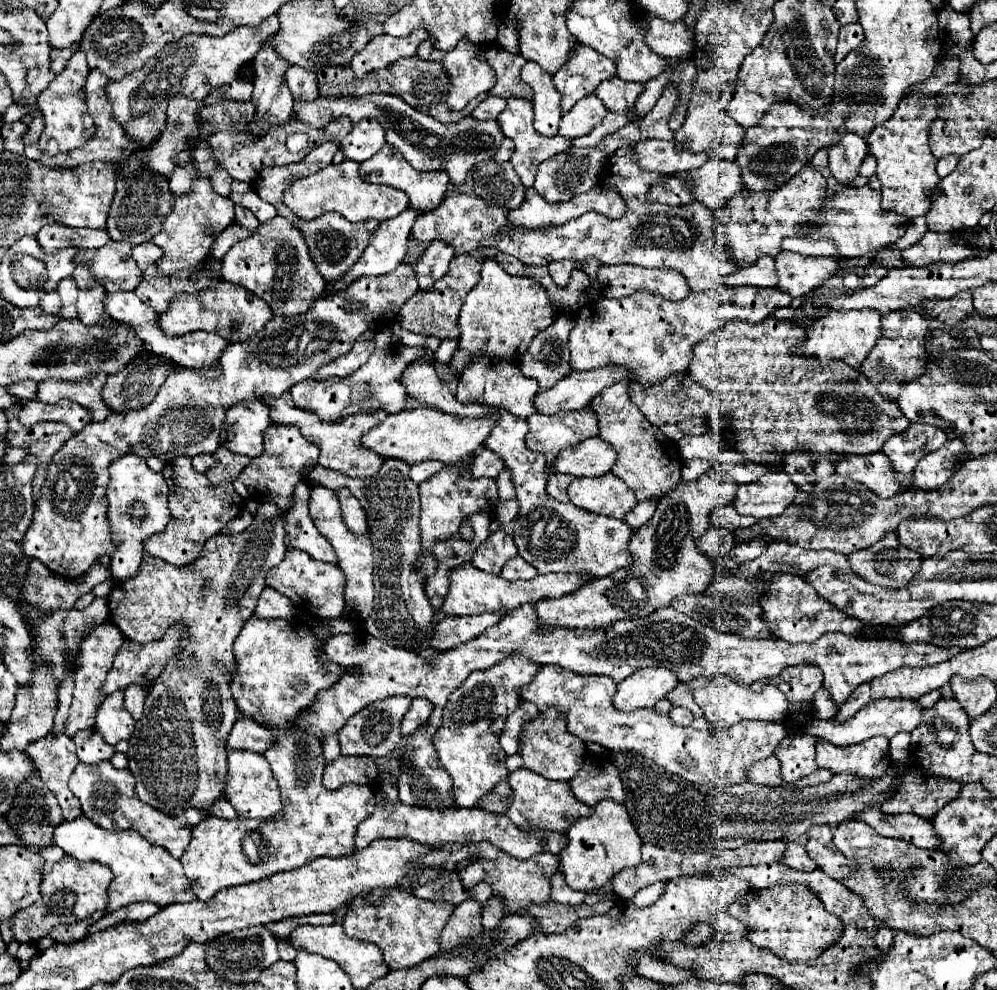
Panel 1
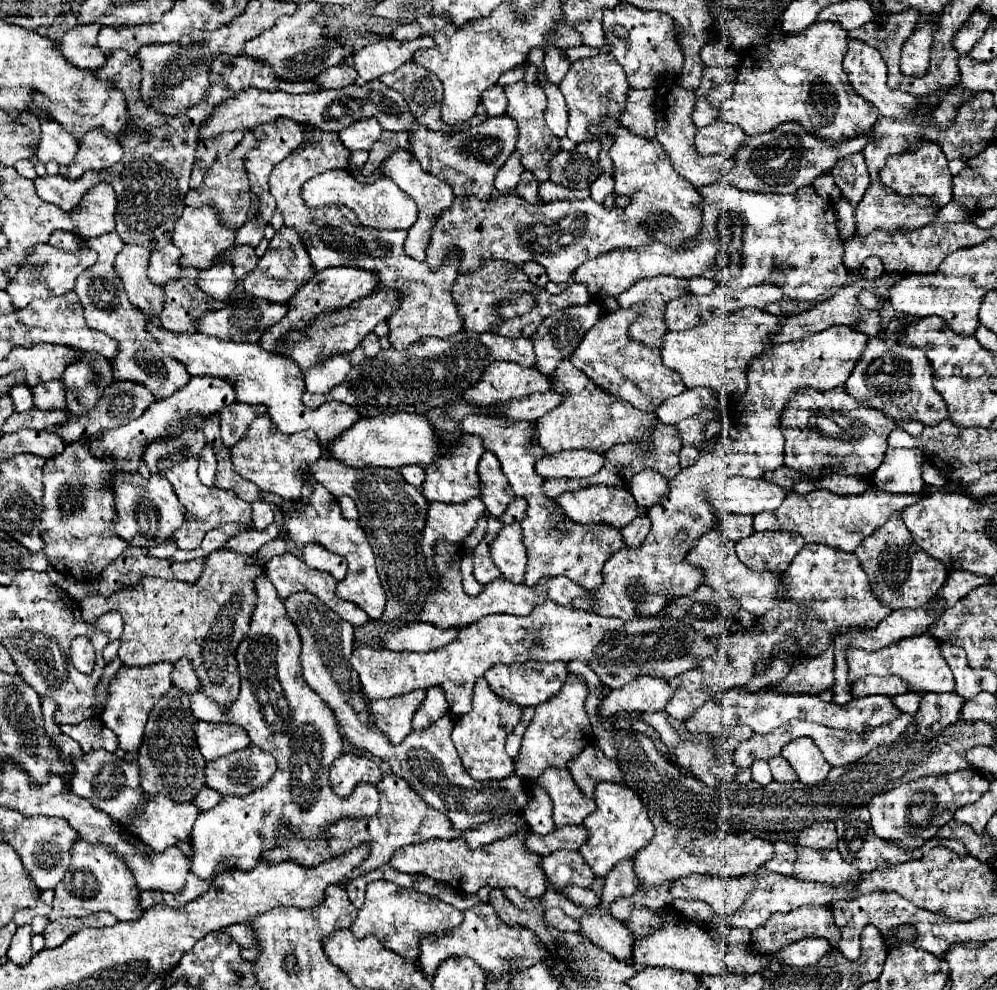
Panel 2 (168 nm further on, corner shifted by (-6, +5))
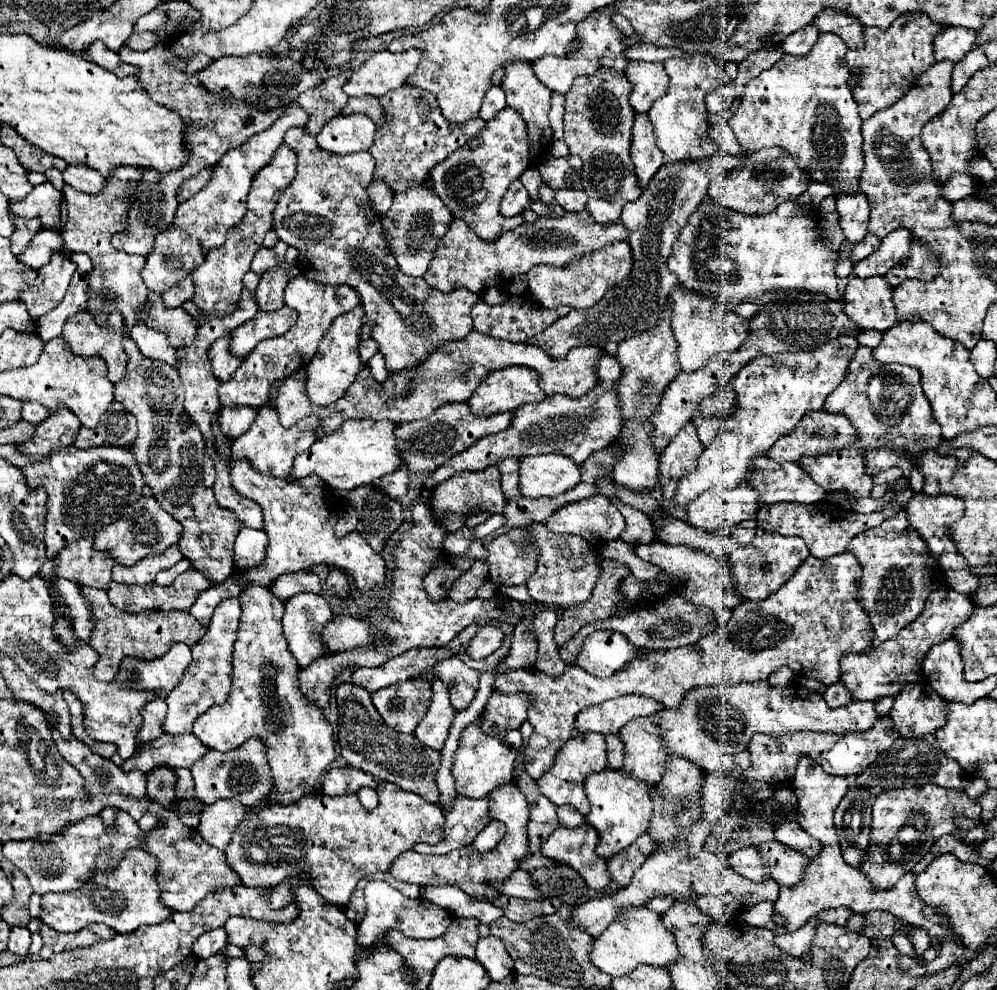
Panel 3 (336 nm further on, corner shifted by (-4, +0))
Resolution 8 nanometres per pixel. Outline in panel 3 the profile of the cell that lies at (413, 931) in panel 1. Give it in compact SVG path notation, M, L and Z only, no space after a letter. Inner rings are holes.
M369 881L367 883L365 903L367 903L365 917L357 925L357 945L363 949L387 945L385 935L391 929L399 929L403 935L409 935L409 937L433 939L433 937L441 937L449 929L449 923L451 923L451 915L445 909L441 909L439 905L435 905L427 899L421 899L421 897L409 899L383 881Z

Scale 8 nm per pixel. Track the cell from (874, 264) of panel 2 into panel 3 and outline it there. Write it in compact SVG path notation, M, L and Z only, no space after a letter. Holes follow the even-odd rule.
M895 229L883 239L897 239L897 243L881 243L881 247L871 253L869 257L861 259L855 267L853 273L857 277L875 277L875 275L885 275L891 267L897 263L905 261L909 257L909 239L911 231L907 229Z

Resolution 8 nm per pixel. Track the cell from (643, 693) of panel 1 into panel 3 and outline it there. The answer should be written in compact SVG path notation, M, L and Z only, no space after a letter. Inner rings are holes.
M621 695L617 699L587 707L577 715L577 729L585 733L619 733L619 729L633 717L647 717L663 711L657 699L647 699L645 695Z

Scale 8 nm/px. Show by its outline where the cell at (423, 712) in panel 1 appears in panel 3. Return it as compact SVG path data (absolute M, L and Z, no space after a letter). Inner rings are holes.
M439 679L433 681L433 697L431 697L431 705L427 709L427 715L419 721L417 729L415 729L415 737L441 751L445 739L447 739L447 731L453 723L455 717L455 709L449 703L449 691L447 685L441 683Z

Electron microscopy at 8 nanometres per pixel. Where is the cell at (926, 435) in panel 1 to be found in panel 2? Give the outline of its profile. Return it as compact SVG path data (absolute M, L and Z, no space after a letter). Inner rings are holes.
M889 448L887 458L873 474L873 484L877 490L889 494L919 494L925 482L921 478L923 456L919 450Z

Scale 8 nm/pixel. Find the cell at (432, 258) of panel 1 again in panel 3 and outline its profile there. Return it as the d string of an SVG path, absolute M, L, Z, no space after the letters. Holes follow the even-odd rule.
M345 75L329 77L321 85L301 93L297 97L297 105L309 113L309 123L305 127L293 127L285 133L285 143L299 153L297 161L297 175L293 183L283 191L281 199L277 201L275 213L273 213L273 229L277 237L295 247L299 251L297 267L307 279L327 283L327 285L351 285L359 291L359 295L367 301L361 301L365 309L363 323L373 321L373 339L379 345L379 351L385 355L387 371L401 371L407 367L417 365L423 361L429 353L433 353L439 345L453 339L463 339L471 329L471 305L477 301L477 295L467 289L453 289L451 293L441 293L425 283L423 277L409 277L401 273L397 267L397 261L393 259L393 253L389 251L387 241L381 237L381 219L377 213L371 211L367 201L367 187L373 179L373 157L371 153L353 153L353 155L337 155L331 151L325 151L317 145L317 135L323 127L323 123L329 121L329 115L337 115L341 107L347 103L347 95L343 91Z

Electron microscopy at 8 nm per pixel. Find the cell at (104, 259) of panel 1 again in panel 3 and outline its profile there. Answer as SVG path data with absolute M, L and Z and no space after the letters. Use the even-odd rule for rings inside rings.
M149 293L149 319L147 325L149 329L157 329L169 335L169 343L173 347L183 347L189 345L195 339L197 333L197 325L195 319L191 315L187 315L183 309L167 309L161 301L161 295L157 293Z

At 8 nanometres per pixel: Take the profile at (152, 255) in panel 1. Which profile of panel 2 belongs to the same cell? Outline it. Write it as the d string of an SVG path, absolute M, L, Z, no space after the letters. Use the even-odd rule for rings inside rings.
M165 246L163 250L155 250L151 254L151 266L147 270L149 280L157 286L165 286L167 282L173 282L181 278L181 264L179 264L179 248Z

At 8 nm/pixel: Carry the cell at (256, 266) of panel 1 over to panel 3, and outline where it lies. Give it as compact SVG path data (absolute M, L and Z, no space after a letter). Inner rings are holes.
M279 261L275 267L267 269L261 275L261 281L255 289L255 301L257 301L259 309L263 309L263 311L281 309L285 305L283 303L283 289L289 281L291 281L291 277L289 277L289 263L287 261Z

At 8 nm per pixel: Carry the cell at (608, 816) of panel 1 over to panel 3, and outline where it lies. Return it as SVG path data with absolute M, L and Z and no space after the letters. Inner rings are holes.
M601 771L593 773L585 779L585 795L591 803L591 811L587 815L587 823L595 827L599 835L597 855L603 859L613 859L617 853L633 845L643 833L647 833L653 805L649 799L651 787L645 781L637 781L629 777L625 771Z

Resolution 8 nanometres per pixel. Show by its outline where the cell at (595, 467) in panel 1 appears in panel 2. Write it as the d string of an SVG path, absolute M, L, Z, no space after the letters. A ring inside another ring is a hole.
M565 450L557 454L545 454L535 462L535 470L541 478L587 478L603 468L603 454L593 450Z

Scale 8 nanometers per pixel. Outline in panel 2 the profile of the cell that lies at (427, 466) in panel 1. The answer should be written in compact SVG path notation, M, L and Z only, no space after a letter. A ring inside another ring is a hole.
M403 466L403 468L399 468L399 472L401 472L401 476L407 484L421 488L421 484L425 480L425 472L423 472L421 466Z

